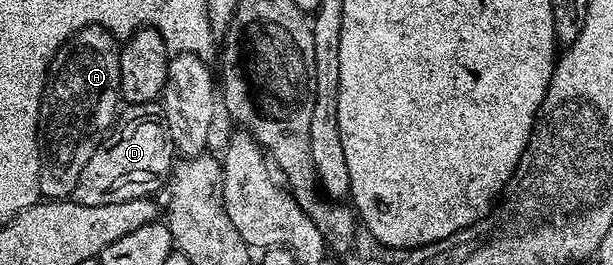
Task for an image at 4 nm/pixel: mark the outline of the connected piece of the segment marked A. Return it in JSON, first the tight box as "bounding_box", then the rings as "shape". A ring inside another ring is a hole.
{"bounding_box":[37,25,121,199],"shape":[[[85,25],[55,51],[49,61],[37,128],[41,142],[39,191],[45,199],[72,198],[79,171],[97,150],[119,116],[121,51],[118,38],[101,25]]]}

